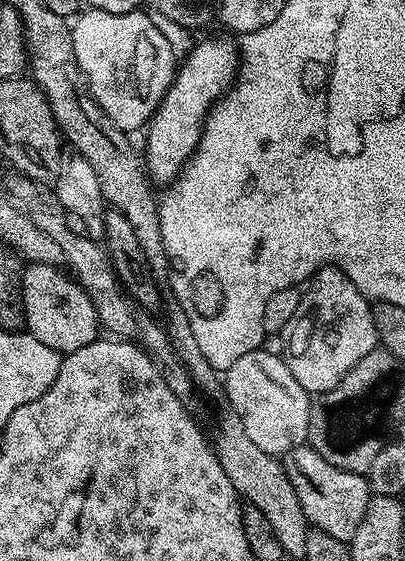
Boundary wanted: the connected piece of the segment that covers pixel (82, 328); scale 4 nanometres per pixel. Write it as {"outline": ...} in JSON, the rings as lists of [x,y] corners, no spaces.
{"outline":[[[29,263],[23,273],[23,301],[28,334],[43,341],[43,345],[51,345],[51,349],[68,353],[98,338],[99,322],[91,297],[61,267]]]}

